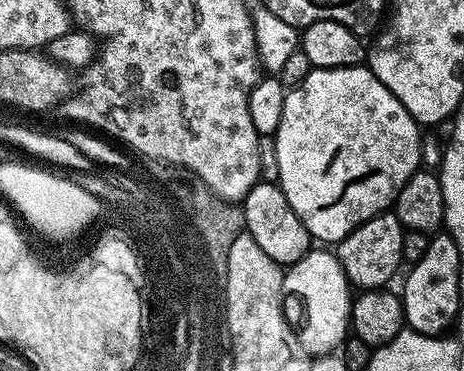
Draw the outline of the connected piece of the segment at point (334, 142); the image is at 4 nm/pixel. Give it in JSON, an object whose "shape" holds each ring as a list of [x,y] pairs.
{"shape":[[[367,65],[343,66],[329,70],[313,68],[309,70],[308,75],[298,86],[291,87],[284,95],[282,120],[274,135],[278,152],[278,172],[280,173],[278,184],[290,204],[290,208],[294,208],[294,212],[298,212],[302,224],[306,224],[313,239],[320,244],[335,244],[350,232],[354,232],[354,228],[366,224],[366,220],[385,213],[395,203],[398,192],[406,184],[406,180],[410,180],[410,176],[421,169],[420,133],[422,133],[420,123],[414,121],[410,112],[406,112],[406,108],[402,108],[402,100],[398,100],[398,96],[394,96],[394,92],[390,92],[390,88],[386,88],[386,84],[382,84],[382,80],[378,80],[378,76],[374,76],[374,72],[369,70]]]}

